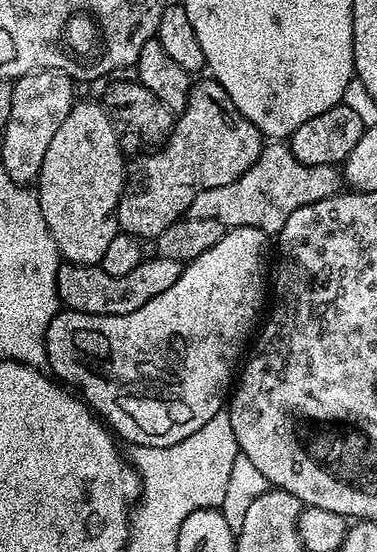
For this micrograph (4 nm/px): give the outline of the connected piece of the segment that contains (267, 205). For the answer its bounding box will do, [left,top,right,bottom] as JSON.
[186,140,341,236]

